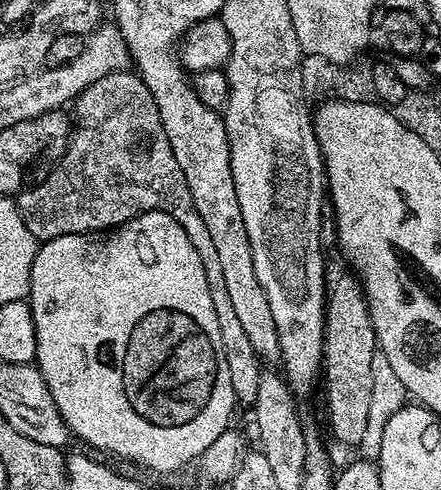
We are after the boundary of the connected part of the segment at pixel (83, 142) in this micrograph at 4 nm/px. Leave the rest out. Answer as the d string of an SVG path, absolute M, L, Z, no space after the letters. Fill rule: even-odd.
M132 70L107 73L107 77L99 77L99 81L83 89L83 93L75 100L76 107L77 119L75 115L69 146L60 152L58 159L61 160L54 165L53 172L42 183L34 187L26 186L16 196L17 211L23 217L23 225L31 229L37 240L44 241L64 235L89 235L92 231L108 231L110 227L117 227L148 211L162 211L179 221L179 225L183 225L183 233L187 233L187 241L195 245L195 253L199 253L207 273L211 305L215 305L215 321L219 321L219 338L223 341L223 353L227 357L227 374L231 377L233 398L238 404L253 404L259 394L259 381L263 374L259 367L263 363L251 349L251 341L239 322L239 316L235 314L227 294L227 285L223 282L223 272L211 233L203 217L199 217L199 209L195 209L195 201L191 201L191 189L187 189L187 177L183 177L183 169L179 169L179 161L175 161L175 153L171 153L171 141L167 141L163 121L159 121L159 109L155 105L155 97L151 97L151 89L147 89L141 76Z

